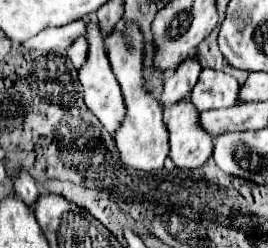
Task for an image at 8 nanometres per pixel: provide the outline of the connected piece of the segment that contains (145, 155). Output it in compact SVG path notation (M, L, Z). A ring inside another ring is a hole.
M136 22L118 24L110 36L104 36L104 44L108 50L108 60L114 70L114 76L122 88L122 98L126 104L126 120L122 128L116 132L116 144L120 150L120 158L126 166L136 170L160 170L164 168L164 160L168 156L168 140L166 140L166 124L164 124L164 108L162 104L148 92L144 86L144 36Z

